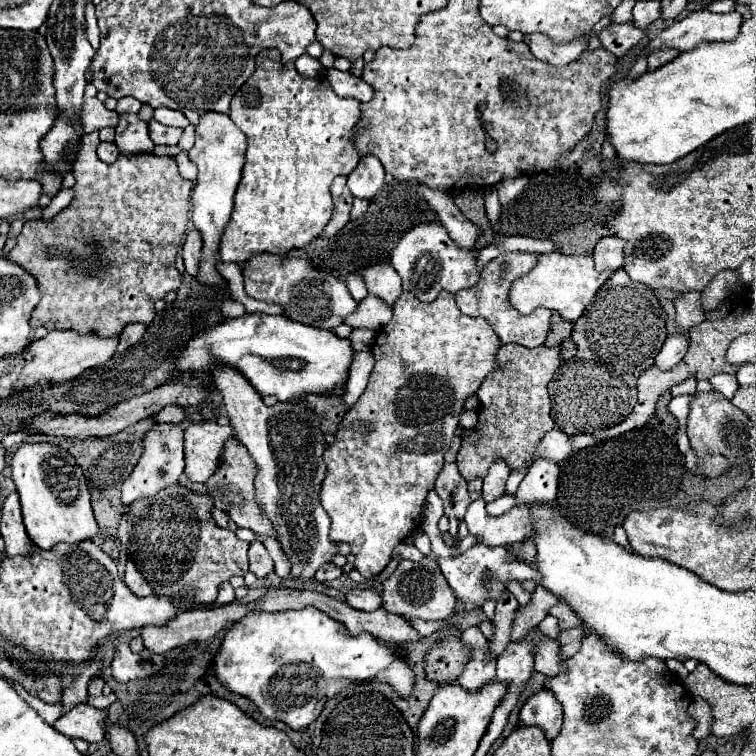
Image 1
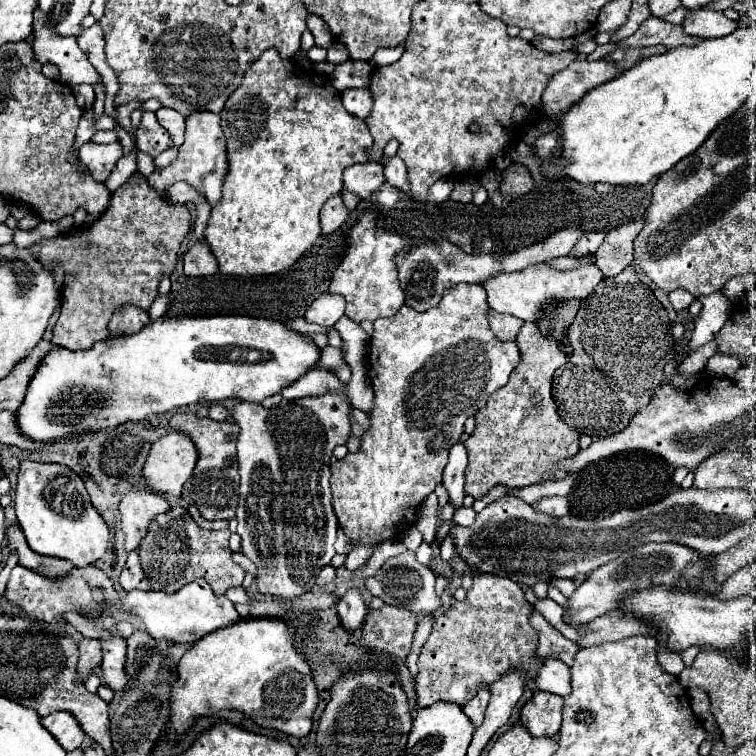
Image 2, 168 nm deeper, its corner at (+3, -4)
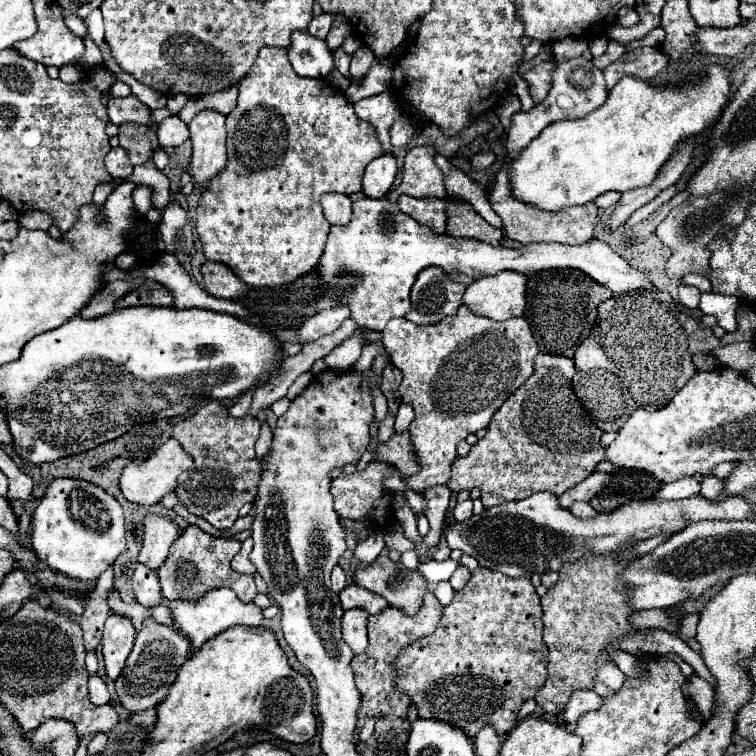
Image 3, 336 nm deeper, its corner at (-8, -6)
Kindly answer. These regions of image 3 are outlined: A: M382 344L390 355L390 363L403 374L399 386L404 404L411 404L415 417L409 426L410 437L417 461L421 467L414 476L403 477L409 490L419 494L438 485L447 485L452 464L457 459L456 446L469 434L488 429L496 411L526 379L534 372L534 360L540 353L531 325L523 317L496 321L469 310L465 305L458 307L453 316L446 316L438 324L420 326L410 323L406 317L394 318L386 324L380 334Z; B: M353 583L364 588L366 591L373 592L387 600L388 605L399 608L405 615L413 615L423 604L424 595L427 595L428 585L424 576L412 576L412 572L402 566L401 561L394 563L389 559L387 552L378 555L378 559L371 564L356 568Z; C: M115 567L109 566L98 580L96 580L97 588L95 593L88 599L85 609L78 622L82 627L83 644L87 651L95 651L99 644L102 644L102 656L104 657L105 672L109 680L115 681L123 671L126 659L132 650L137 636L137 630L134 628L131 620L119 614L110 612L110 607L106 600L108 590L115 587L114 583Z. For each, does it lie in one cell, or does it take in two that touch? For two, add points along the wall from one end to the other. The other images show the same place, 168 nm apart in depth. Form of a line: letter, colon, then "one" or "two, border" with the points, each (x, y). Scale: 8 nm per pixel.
A: one
B: one
C: two, border (110, 612), (105, 619), (101, 643)

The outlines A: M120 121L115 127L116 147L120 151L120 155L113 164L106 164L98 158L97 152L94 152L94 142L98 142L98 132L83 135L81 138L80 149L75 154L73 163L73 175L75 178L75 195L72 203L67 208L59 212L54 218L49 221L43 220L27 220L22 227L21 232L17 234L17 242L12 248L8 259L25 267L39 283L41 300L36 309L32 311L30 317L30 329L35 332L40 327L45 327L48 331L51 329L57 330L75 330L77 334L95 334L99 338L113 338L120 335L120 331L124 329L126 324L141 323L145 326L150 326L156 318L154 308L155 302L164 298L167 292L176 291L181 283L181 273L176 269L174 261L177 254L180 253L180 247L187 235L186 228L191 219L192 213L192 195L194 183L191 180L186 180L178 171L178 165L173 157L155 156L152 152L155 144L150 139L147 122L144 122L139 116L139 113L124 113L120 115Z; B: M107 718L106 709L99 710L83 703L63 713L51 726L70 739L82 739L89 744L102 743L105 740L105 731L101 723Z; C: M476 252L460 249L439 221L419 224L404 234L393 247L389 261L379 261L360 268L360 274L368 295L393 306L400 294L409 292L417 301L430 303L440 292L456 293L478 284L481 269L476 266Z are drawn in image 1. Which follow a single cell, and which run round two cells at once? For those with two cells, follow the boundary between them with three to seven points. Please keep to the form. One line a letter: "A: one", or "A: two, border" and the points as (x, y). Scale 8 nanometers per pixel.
A: two, border (151, 153), (143, 152), (120, 155)
B: one
C: two, border (390, 262), (390, 265), (399, 275), (400, 286), (403, 291)

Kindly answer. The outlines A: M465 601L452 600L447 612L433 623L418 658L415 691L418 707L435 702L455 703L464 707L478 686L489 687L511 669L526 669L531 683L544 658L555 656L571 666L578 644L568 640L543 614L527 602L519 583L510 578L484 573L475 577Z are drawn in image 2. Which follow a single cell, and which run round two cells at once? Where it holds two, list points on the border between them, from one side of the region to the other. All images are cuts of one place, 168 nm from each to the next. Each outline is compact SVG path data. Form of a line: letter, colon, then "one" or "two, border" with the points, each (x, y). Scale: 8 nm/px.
A: two, border (533, 607), (528, 616), (528, 622), (537, 633), (535, 655), (540, 660)

